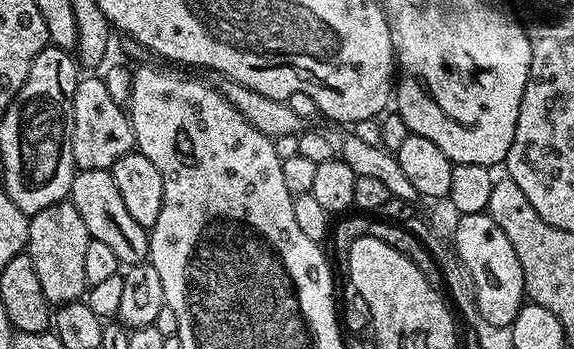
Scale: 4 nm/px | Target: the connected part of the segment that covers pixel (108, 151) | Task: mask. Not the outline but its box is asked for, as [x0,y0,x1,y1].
[72,75,136,170]

